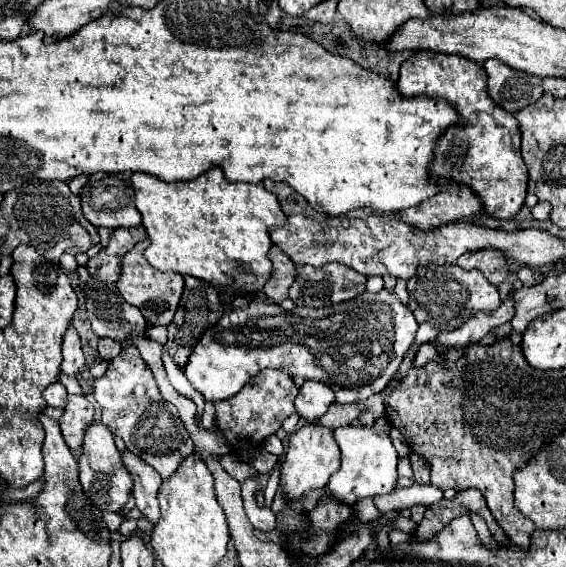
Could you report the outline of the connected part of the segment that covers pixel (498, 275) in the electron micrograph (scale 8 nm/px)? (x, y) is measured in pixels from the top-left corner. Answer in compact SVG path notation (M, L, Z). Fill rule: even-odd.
M494 247L466 253L466 255L458 257L456 265L462 269L478 269L492 285L498 285L508 277L506 257Z

